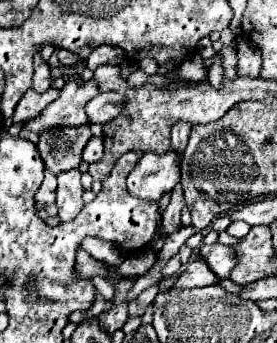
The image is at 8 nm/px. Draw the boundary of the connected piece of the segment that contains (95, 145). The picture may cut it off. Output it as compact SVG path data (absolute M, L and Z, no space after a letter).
M92 137L92 140L89 140L88 144L83 150L82 160L92 164L92 162L98 162L104 154L104 143L102 138Z

